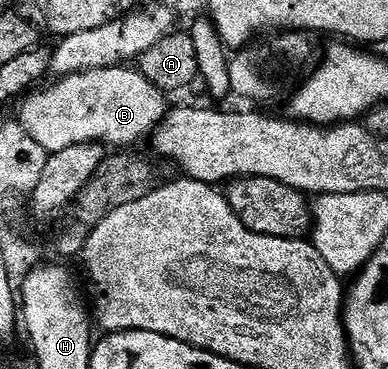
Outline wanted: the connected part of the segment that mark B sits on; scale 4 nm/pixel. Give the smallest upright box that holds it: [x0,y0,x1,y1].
[18,66,166,154]

